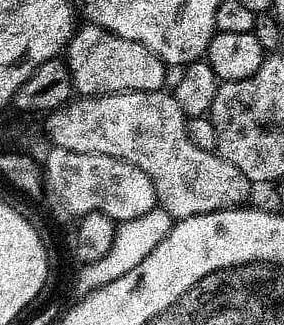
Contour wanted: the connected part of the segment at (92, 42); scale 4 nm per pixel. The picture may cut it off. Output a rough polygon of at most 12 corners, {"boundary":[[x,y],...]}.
{"boundary":[[100,26],[67,49],[82,97],[159,92],[164,61]]}

